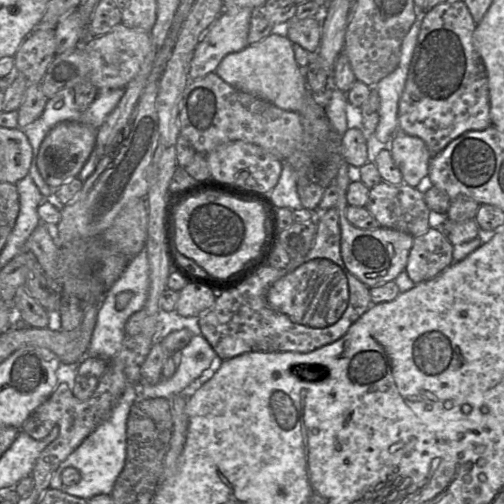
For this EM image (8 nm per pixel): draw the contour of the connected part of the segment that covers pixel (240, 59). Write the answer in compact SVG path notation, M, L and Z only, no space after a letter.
M284 32L272 33L258 43L228 54L219 64L216 74L238 90L262 98L282 110L298 113L303 105L307 84L305 69L298 66L293 46Z

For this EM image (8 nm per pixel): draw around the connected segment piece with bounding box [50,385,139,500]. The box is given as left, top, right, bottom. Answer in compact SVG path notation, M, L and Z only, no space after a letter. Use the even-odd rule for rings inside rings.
M128 386L112 409L110 417L103 421L79 447L60 463L51 477L50 488L62 490L67 494L86 500L98 494L111 495L115 481L125 465L126 424L131 407L138 398L139 386ZM67 467L74 467L81 474L80 481L74 486L65 486L62 483L61 473Z

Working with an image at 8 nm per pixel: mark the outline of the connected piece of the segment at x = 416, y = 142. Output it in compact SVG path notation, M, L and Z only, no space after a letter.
M396 132L391 139L391 155L404 183L417 187L428 181L431 154L419 137Z

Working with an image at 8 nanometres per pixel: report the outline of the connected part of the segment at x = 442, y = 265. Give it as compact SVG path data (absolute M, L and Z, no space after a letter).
M434 226L414 237L405 271L417 285L436 277L453 262L453 245Z

